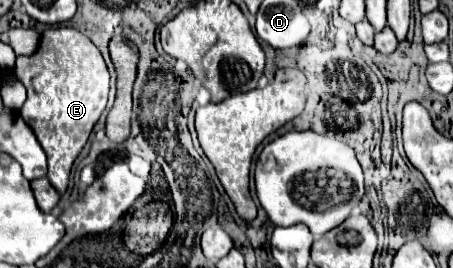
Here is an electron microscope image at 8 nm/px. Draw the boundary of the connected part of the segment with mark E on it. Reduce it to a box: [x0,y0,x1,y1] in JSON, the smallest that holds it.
[16,26,110,194]

